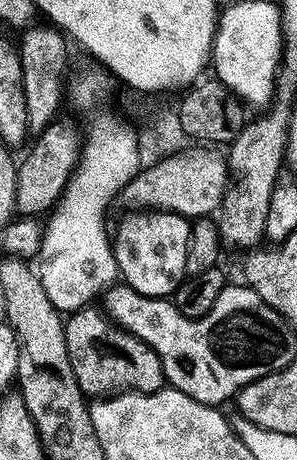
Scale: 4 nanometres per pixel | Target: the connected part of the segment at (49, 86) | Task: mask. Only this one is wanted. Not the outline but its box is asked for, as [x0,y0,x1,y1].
[18,23,68,134]

